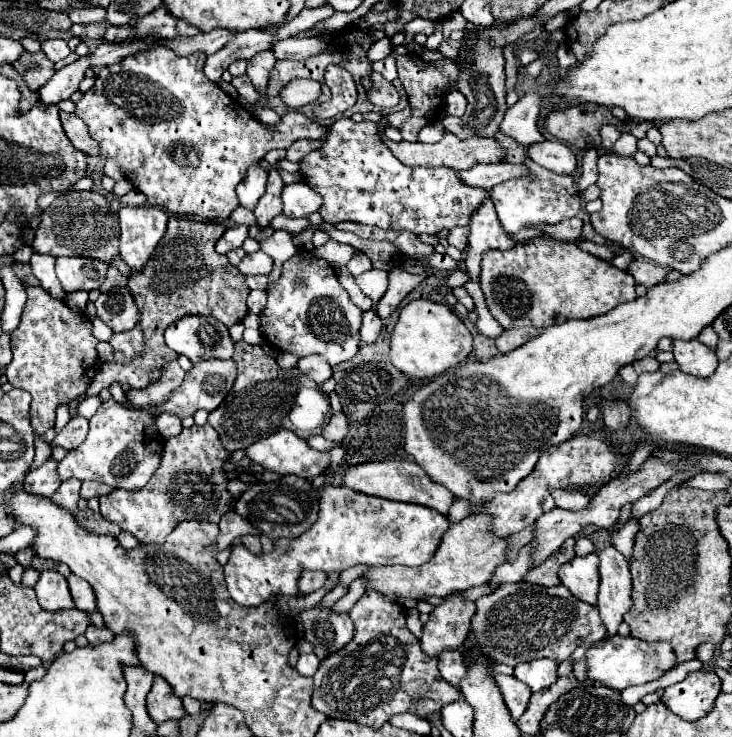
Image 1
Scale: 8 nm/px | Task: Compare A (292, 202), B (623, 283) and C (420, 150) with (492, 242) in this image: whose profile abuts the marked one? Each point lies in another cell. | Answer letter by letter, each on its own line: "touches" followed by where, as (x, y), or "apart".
A: touches (316, 192)
B: touches (492, 249)
C: touches (414, 166)

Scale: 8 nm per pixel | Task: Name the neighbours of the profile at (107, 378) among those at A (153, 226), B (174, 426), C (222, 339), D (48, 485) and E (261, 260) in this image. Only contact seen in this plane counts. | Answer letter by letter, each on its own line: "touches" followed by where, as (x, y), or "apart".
A: touches (156, 247)
B: apart
C: touches (185, 316)
D: apart
E: touches (239, 271)

